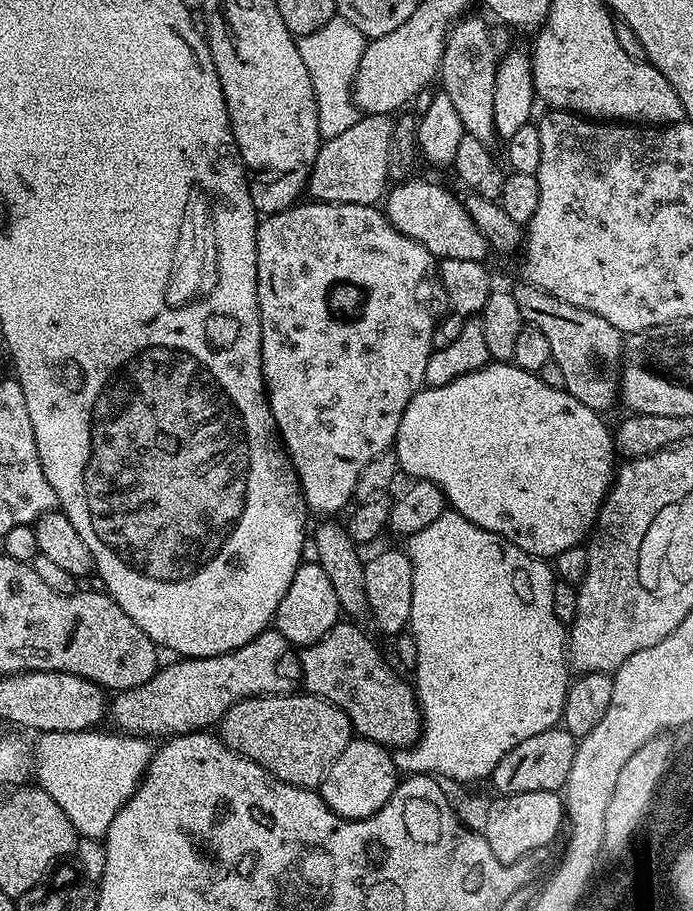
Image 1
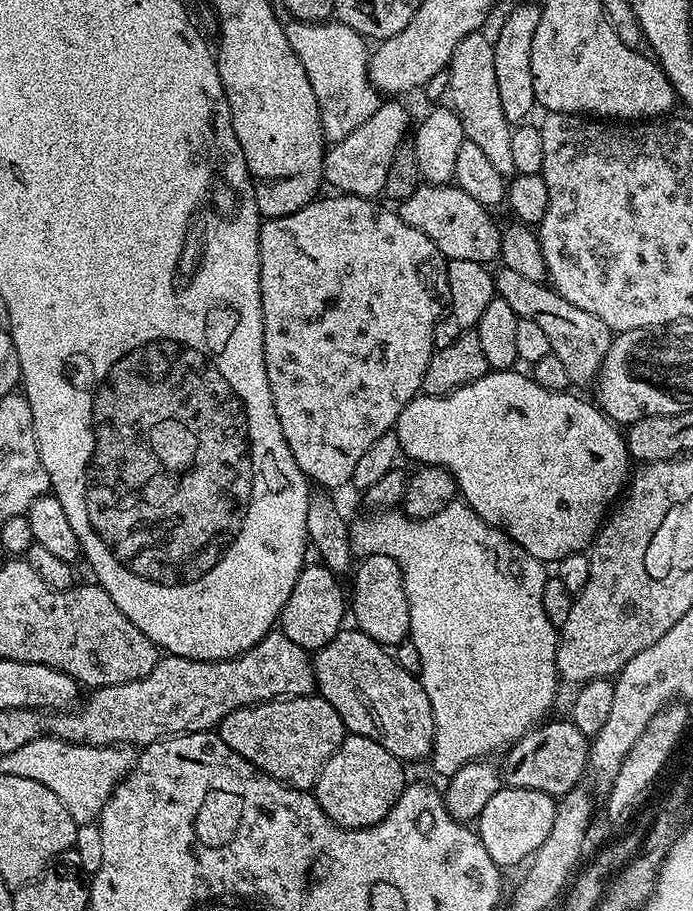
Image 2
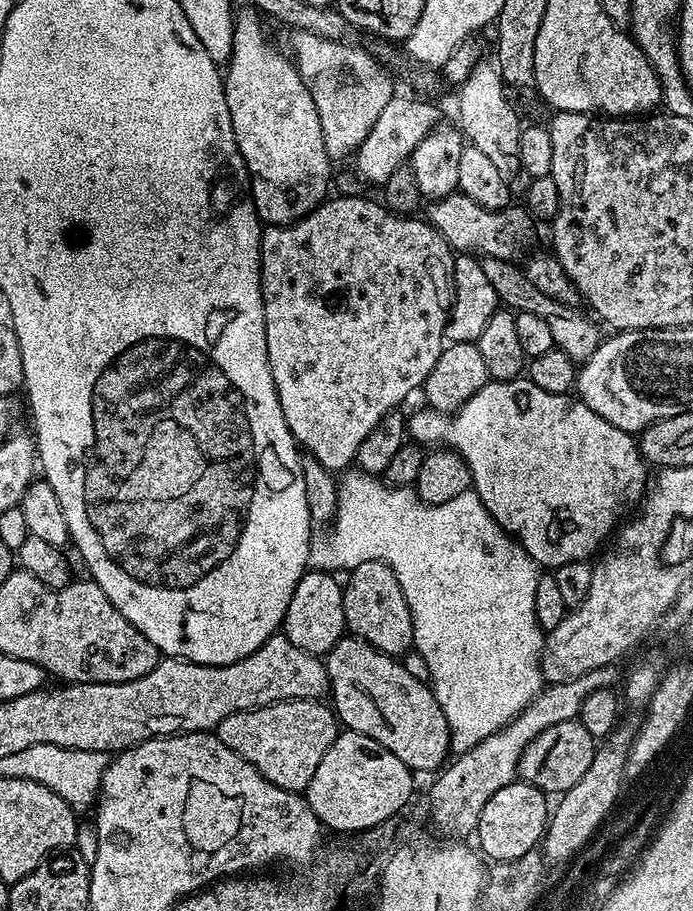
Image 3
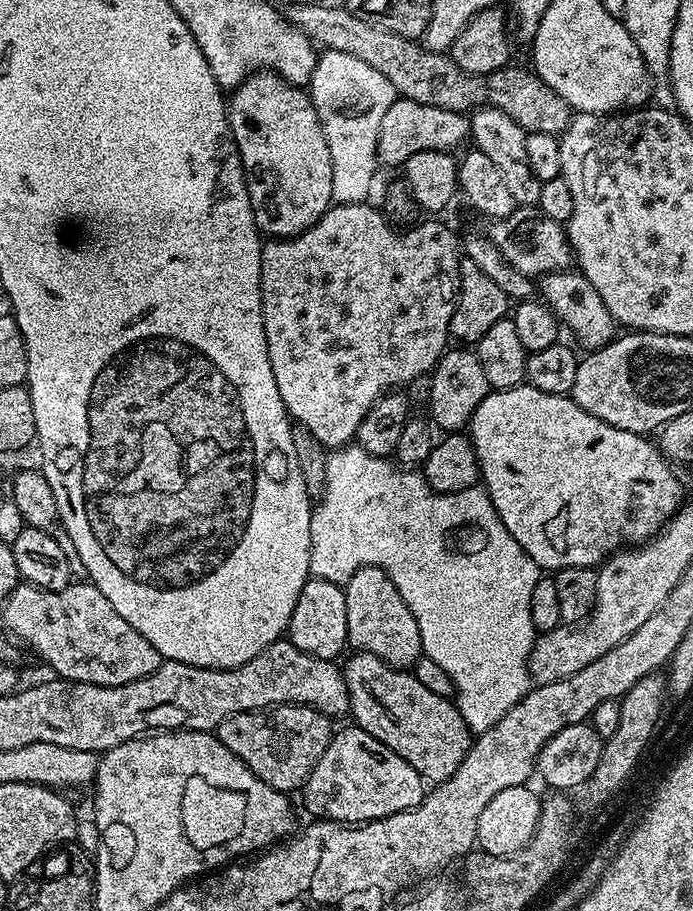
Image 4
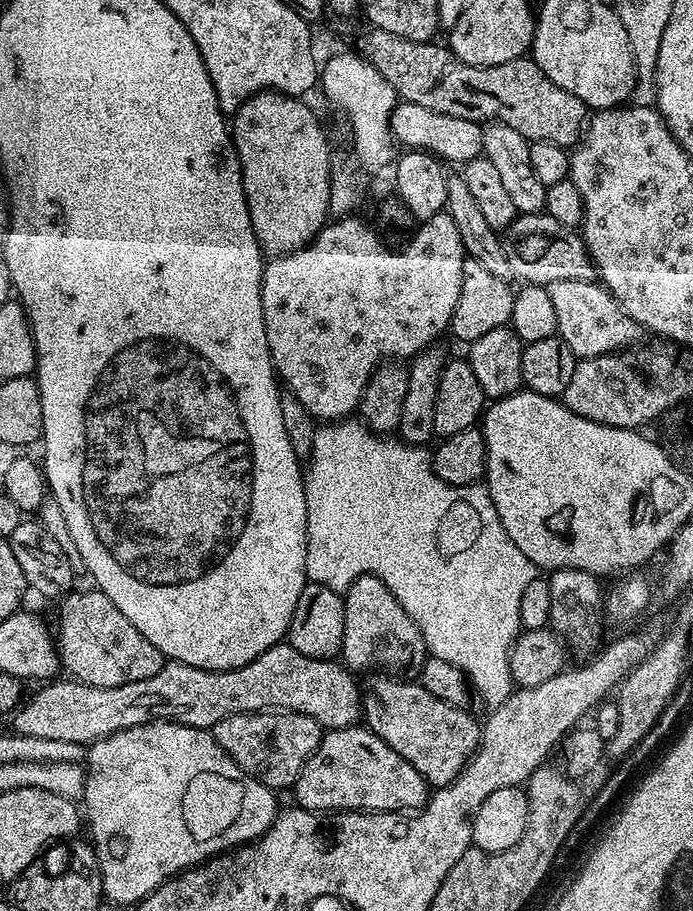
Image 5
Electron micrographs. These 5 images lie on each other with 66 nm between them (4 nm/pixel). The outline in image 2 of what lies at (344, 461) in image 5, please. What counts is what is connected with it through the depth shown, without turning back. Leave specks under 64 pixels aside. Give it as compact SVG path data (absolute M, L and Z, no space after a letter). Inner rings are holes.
M454 502L446 506L446 510L438 510L428 520L415 520L413 516L405 516L403 511L389 510L368 514L365 520L360 520L351 529L350 537L353 549L361 557L373 556L374 554L386 554L398 562L398 566L404 575L406 586L406 598L410 606L410 639L414 646L418 646L418 658L420 659L420 685L426 690L426 698L430 698L430 710L434 710L434 742L432 743L432 755L430 763L438 775L443 778L451 778L455 772L462 770L475 760L491 757L491 752L499 753L509 746L521 740L527 732L531 732L549 715L552 703L556 700L556 645L558 643L558 630L546 618L544 609L544 591L550 575L549 569L538 558L531 556L529 552L522 552L517 544L512 543L499 528L492 528L472 507L463 502Z

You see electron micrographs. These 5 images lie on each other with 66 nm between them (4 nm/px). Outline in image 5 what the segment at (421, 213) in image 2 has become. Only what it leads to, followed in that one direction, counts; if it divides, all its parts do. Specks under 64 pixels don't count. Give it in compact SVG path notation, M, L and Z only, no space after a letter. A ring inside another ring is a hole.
M545 211L517 215L516 219L510 222L510 226L503 229L502 239L506 258L510 258L512 276L521 276L524 284L547 286L567 280L597 279L596 264L592 260L592 255L588 253L583 235L575 228L562 226L562 222L550 218Z

